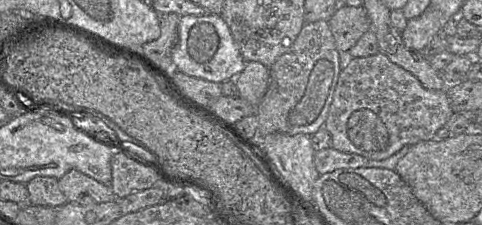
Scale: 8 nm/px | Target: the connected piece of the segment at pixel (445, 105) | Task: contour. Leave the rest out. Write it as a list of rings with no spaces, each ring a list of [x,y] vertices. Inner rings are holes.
[[[378,52],[372,56],[353,58],[341,71],[324,127],[331,135],[332,148],[378,161],[389,158],[405,145],[434,139],[452,113],[446,90],[426,89],[414,75]]]

